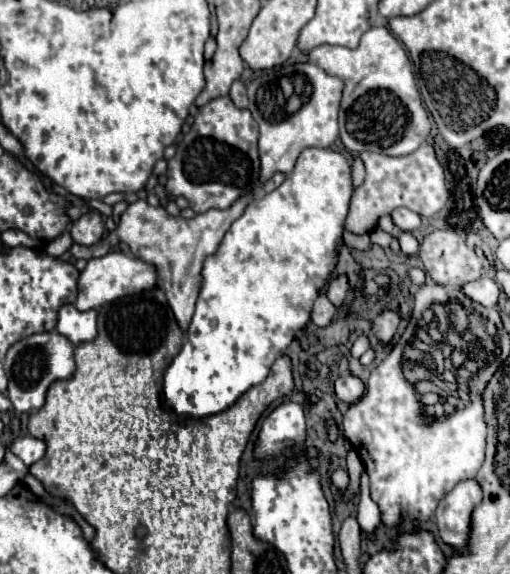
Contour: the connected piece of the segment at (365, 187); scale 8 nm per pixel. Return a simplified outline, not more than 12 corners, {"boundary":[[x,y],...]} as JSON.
{"boundary":[[430,143],[390,157],[362,151],[366,179],[344,231],[372,233],[406,207],[434,217],[450,199]]}

